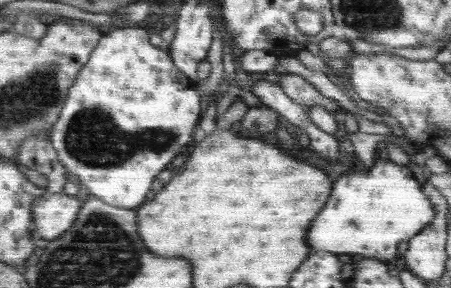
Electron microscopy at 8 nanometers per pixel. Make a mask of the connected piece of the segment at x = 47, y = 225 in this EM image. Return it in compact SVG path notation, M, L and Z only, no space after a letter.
M65 193L46 195L32 206L35 234L47 241L60 237L72 228L83 205Z

